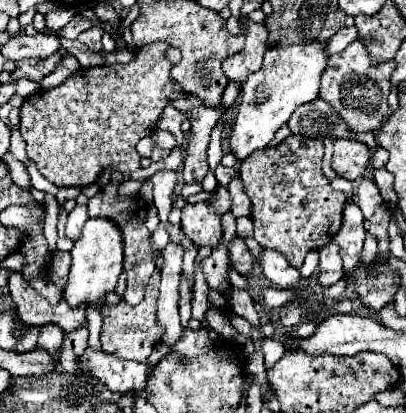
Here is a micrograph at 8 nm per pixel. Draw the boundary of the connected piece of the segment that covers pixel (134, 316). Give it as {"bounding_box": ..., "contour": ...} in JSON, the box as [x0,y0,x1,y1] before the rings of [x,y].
{"bounding_box":[100,270,164,360],"contour":[[[156,270],[150,284],[148,284],[148,292],[138,306],[128,306],[124,300],[120,300],[120,304],[116,304],[116,306],[102,306],[100,308],[100,312],[104,316],[100,340],[102,340],[102,350],[106,354],[114,354],[124,360],[148,360],[154,346],[160,344],[160,338],[164,334],[162,326],[158,326],[158,320],[156,320],[158,286],[160,286],[160,272]]]}

